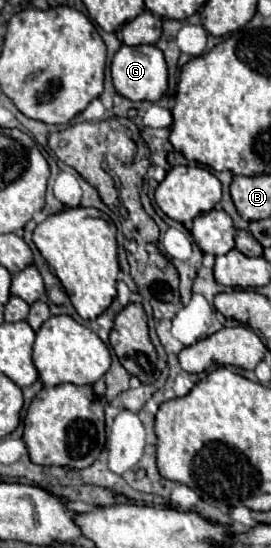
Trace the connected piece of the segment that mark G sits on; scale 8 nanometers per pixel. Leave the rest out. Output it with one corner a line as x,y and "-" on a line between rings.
121,46
119,52
113,56
111,62
111,78
115,90
137,102
137,100
149,100
157,102
167,92
167,64
163,58
163,52
157,46

